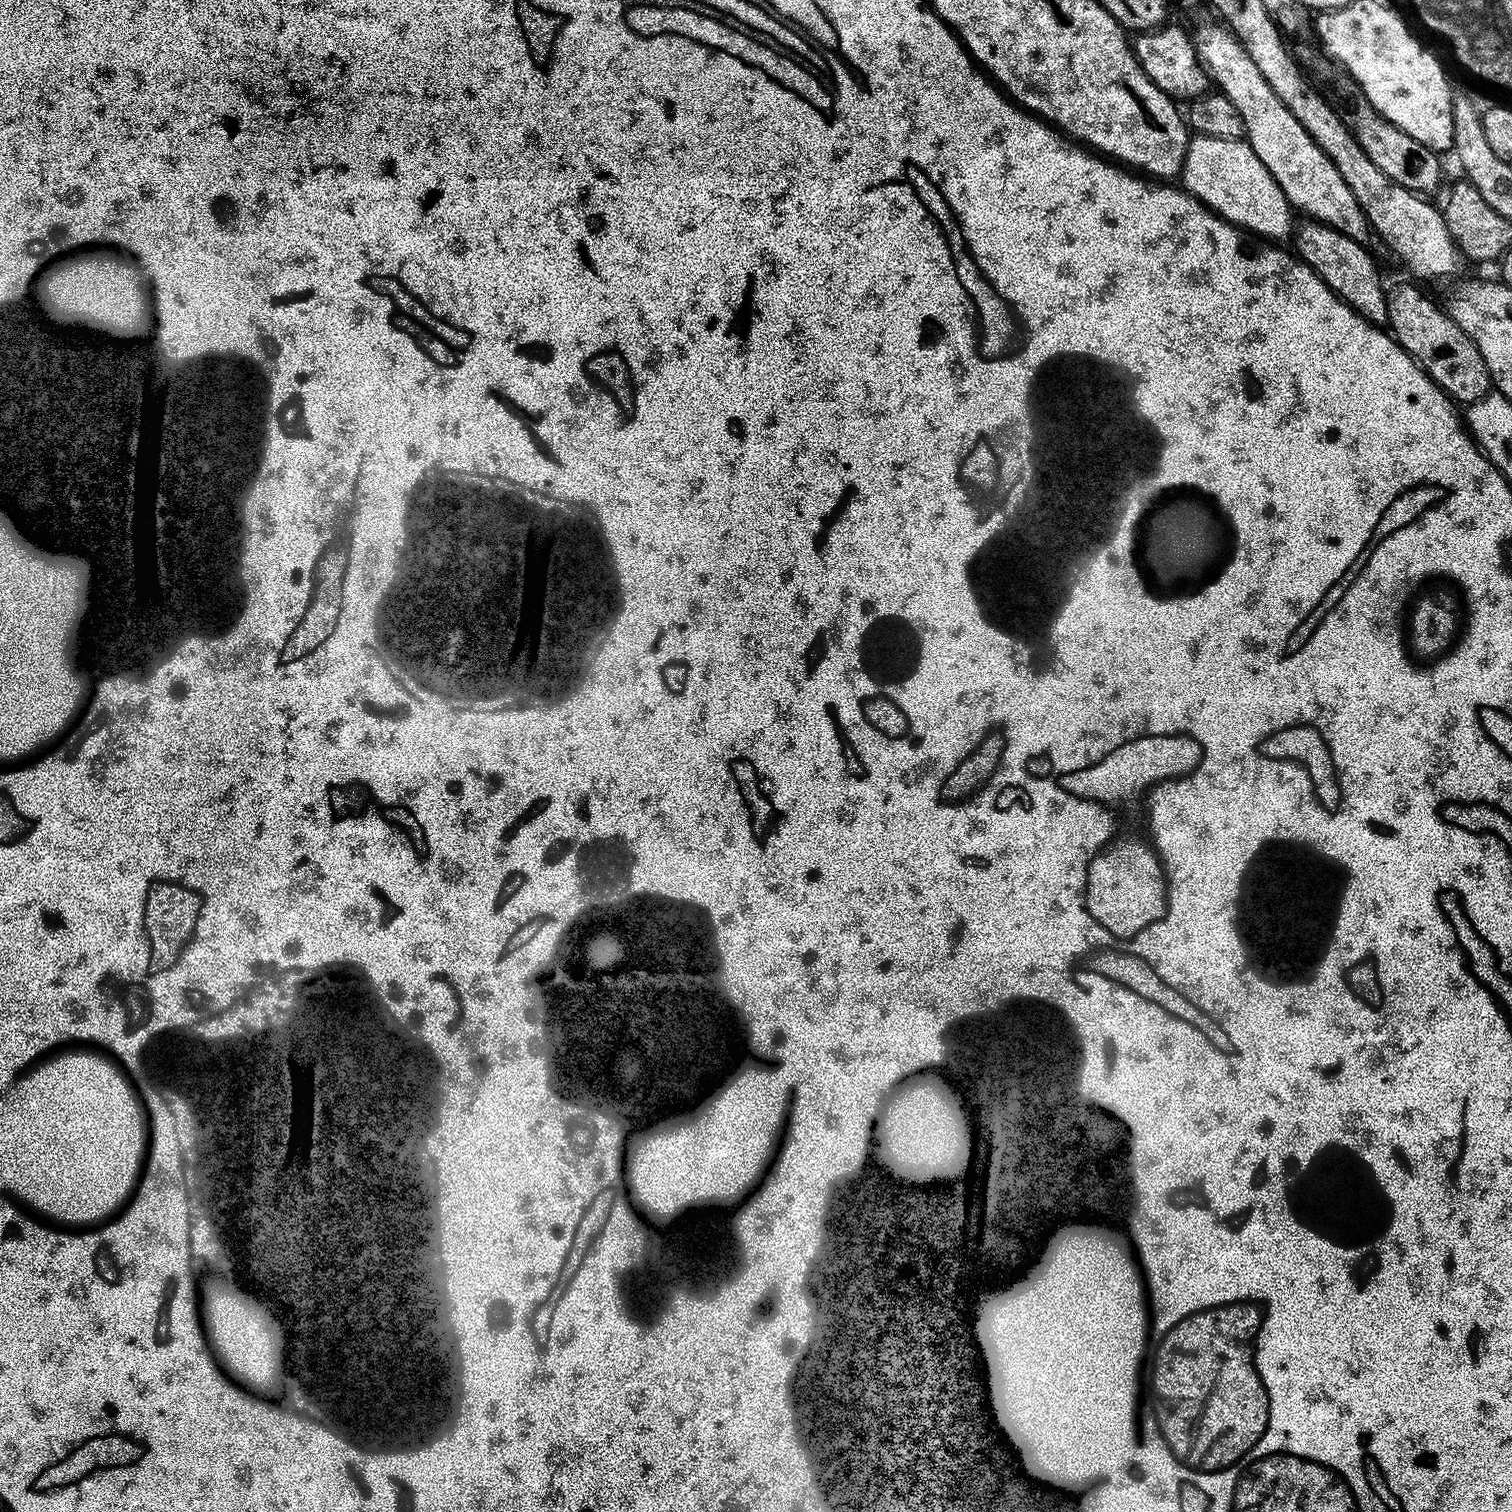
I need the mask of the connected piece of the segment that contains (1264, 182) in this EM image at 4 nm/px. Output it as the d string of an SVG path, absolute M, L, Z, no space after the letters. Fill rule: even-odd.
M1196 136L1188 142L1182 169L1182 184L1191 196L1196 196L1217 216L1228 220L1241 230L1249 228L1260 238L1284 242L1293 235L1293 209L1286 194L1274 182L1270 170L1262 166L1258 154L1248 145L1247 139L1227 140L1224 136Z

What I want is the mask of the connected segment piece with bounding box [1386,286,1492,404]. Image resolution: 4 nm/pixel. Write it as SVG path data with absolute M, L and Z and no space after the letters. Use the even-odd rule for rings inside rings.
M1412 286L1387 295L1387 325L1396 343L1418 361L1424 372L1457 403L1480 401L1491 389L1491 376L1481 352L1443 309Z

